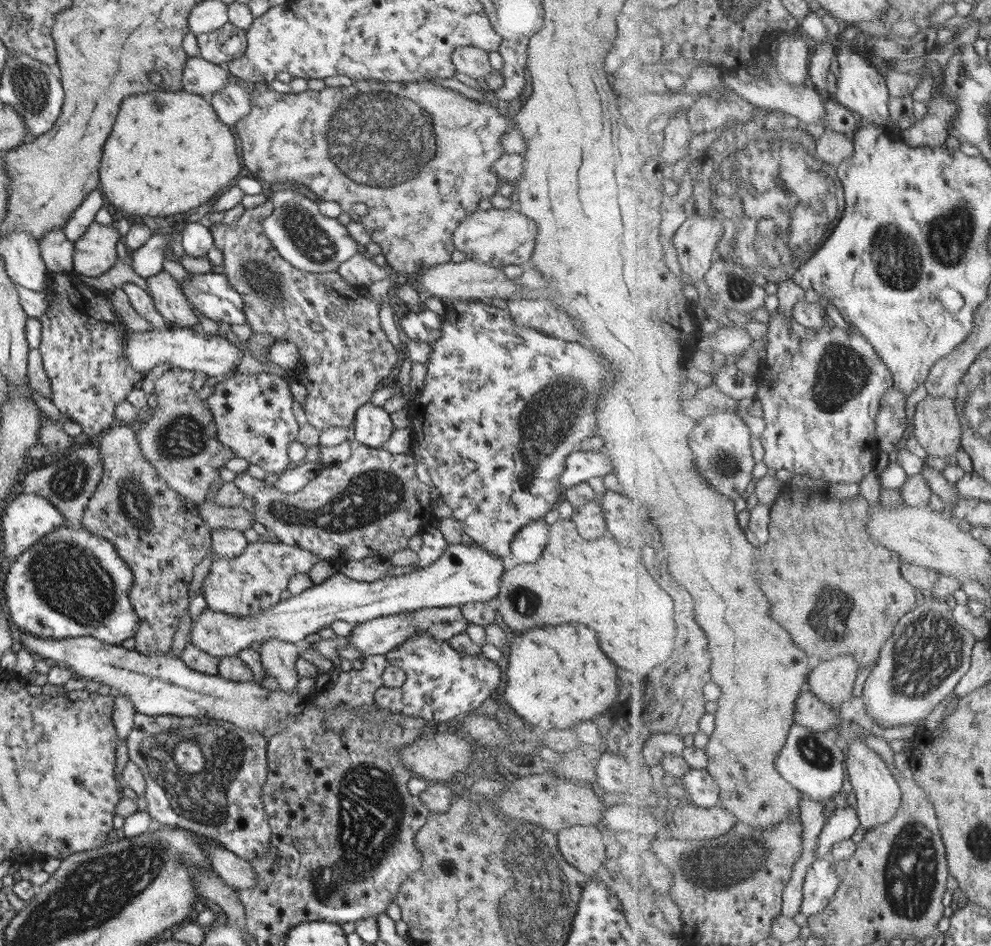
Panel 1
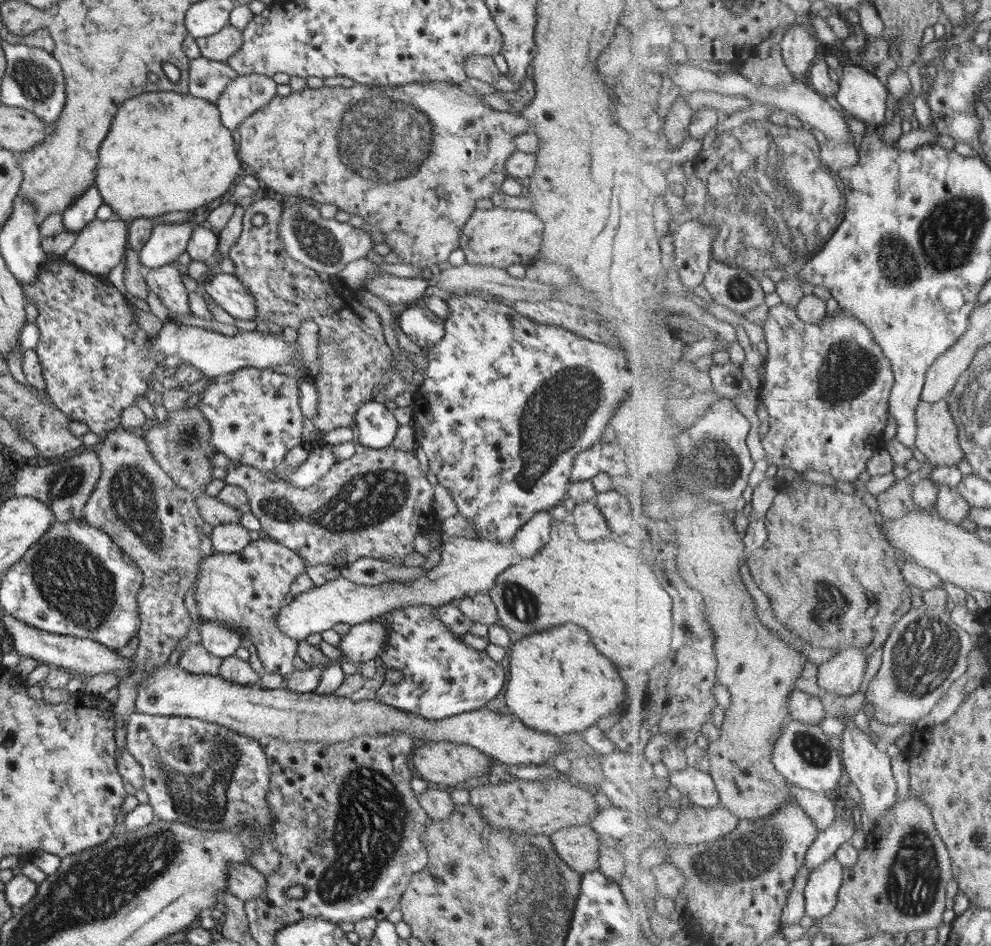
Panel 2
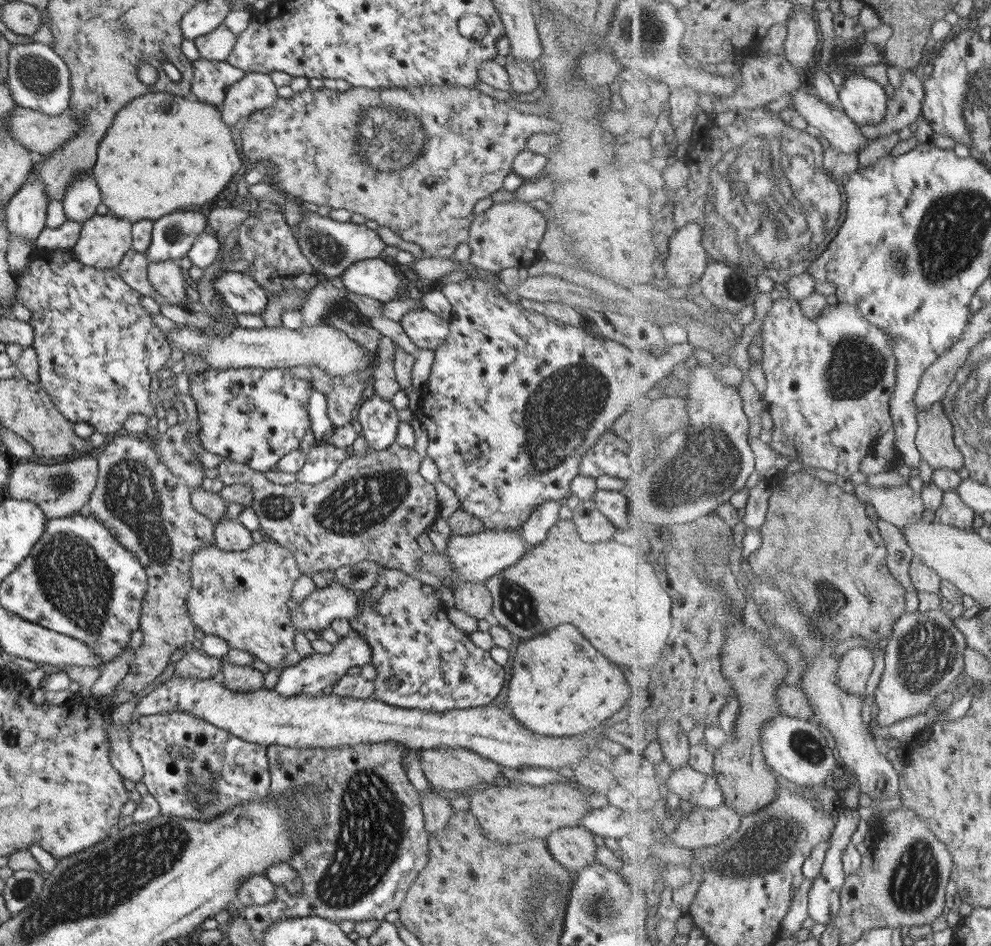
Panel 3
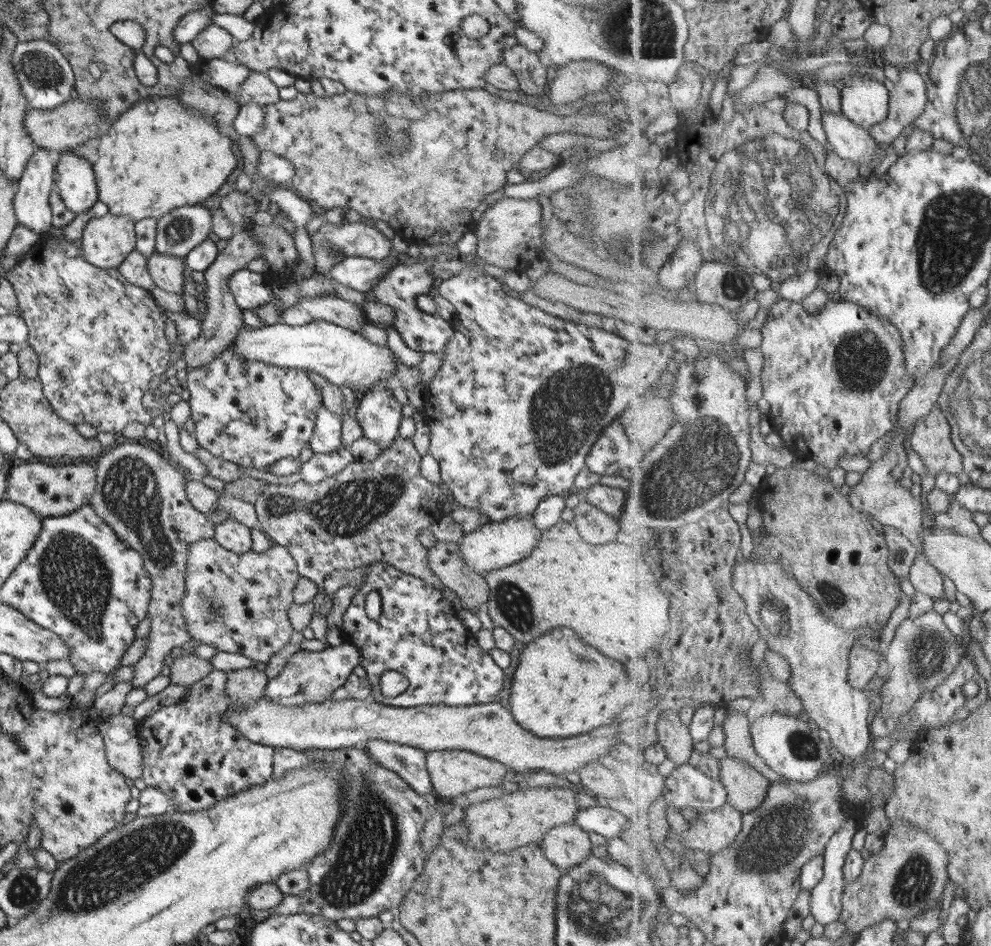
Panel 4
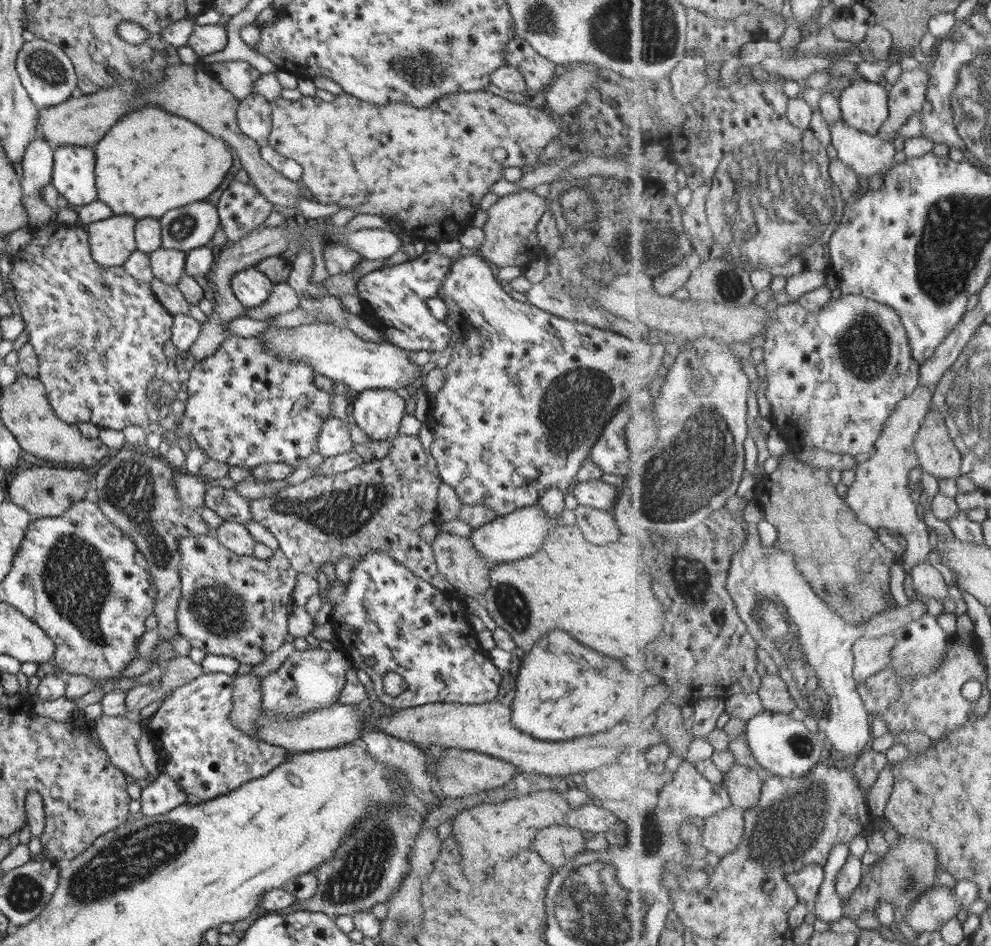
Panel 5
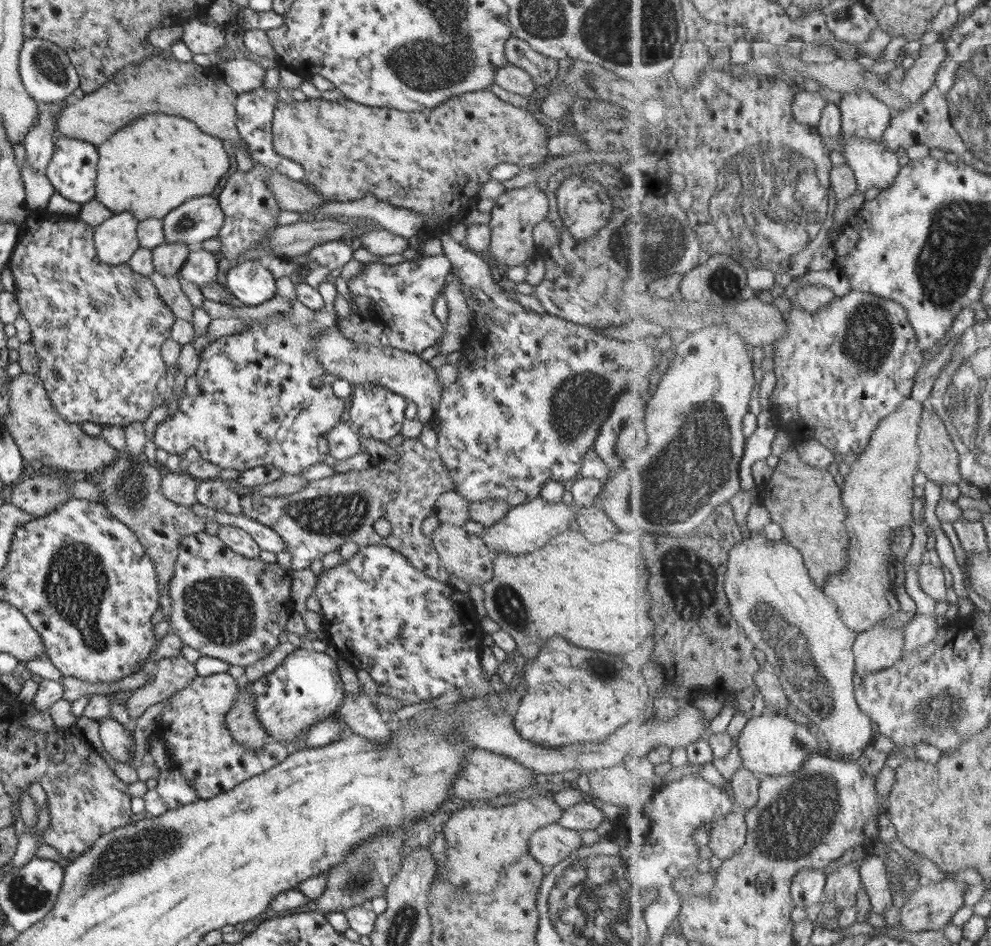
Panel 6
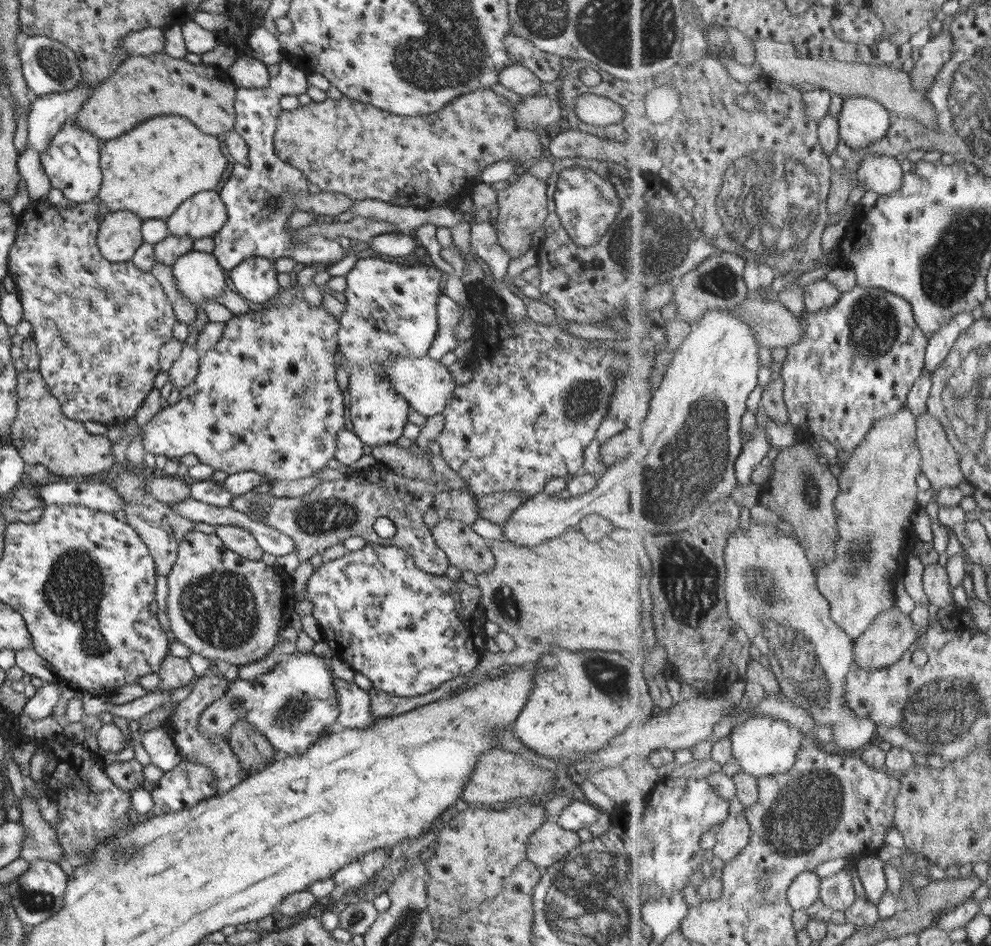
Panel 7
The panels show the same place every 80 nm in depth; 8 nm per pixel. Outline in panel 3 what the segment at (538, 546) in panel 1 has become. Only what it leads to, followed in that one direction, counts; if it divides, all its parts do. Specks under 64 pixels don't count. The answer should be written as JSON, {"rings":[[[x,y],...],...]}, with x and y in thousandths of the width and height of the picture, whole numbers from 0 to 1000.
{"rings":[[[550,530],[547,531],[533,547],[531,551],[527,552],[526,569],[530,573],[530,581],[533,582],[538,577],[546,575],[554,557],[558,555],[562,550],[562,541],[564,541],[564,535],[568,530]]]}

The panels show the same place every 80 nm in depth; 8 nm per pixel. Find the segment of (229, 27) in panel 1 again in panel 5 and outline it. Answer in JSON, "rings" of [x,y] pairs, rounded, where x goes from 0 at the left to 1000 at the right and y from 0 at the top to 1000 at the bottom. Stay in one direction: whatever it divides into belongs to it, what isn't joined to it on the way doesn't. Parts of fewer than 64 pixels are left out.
{"rings":[[[196,25],[193,36],[188,40],[188,48],[201,61],[215,58],[227,49],[228,34],[225,26]]]}

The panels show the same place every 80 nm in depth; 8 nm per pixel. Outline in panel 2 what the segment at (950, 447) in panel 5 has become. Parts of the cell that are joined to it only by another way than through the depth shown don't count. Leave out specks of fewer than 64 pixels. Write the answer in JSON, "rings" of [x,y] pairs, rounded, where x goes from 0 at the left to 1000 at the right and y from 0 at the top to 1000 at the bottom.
{"rings":[[[955,422],[943,426],[930,423],[926,427],[924,441],[924,471],[935,487],[943,493],[966,493],[974,478],[968,471],[968,455]]]}

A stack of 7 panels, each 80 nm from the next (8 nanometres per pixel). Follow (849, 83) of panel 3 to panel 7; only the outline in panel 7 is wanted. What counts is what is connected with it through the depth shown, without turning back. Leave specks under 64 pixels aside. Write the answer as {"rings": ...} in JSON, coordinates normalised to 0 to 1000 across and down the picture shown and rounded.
{"rings":[[[879,101],[857,104],[847,119],[849,147],[861,160],[873,158],[895,144],[900,124],[898,116]]]}

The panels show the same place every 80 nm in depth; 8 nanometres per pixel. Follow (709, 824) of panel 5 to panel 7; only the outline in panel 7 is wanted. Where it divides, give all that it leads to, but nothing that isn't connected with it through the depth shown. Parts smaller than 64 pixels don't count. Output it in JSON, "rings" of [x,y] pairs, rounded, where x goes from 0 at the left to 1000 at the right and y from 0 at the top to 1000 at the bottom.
{"rings":[[[736,863],[721,883],[724,889],[719,896],[720,905],[732,911],[740,909],[757,891],[758,881],[753,863]]]}

